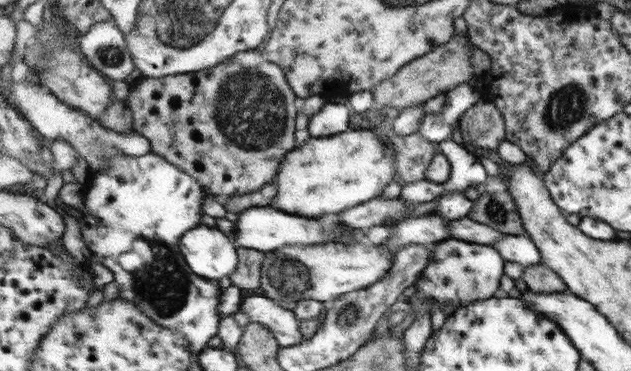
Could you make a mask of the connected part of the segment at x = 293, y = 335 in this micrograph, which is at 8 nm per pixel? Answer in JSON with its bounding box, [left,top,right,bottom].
[240,292,304,349]

